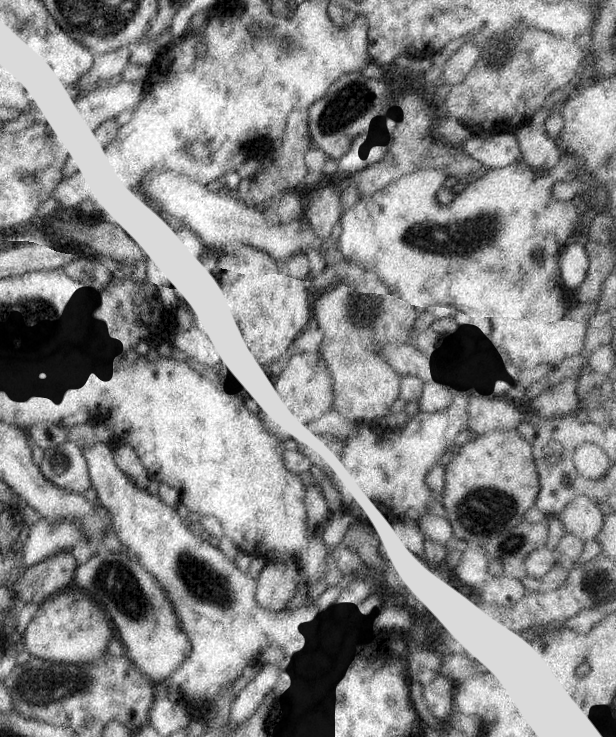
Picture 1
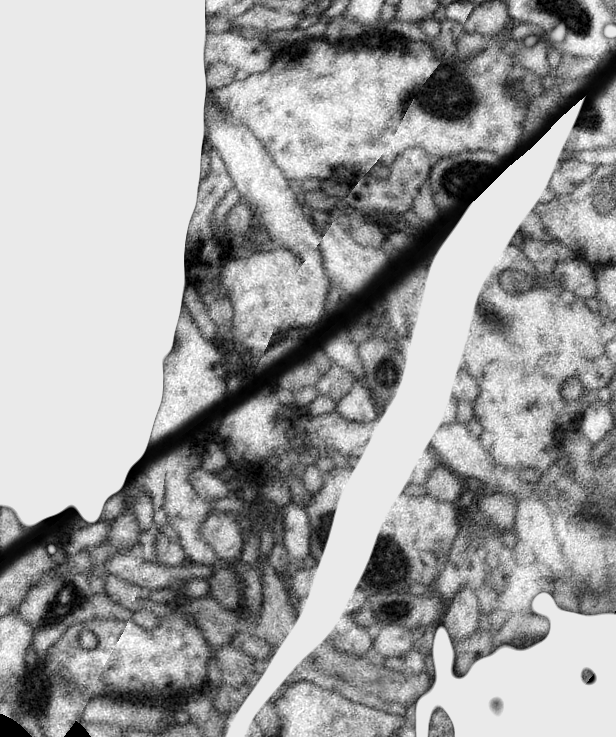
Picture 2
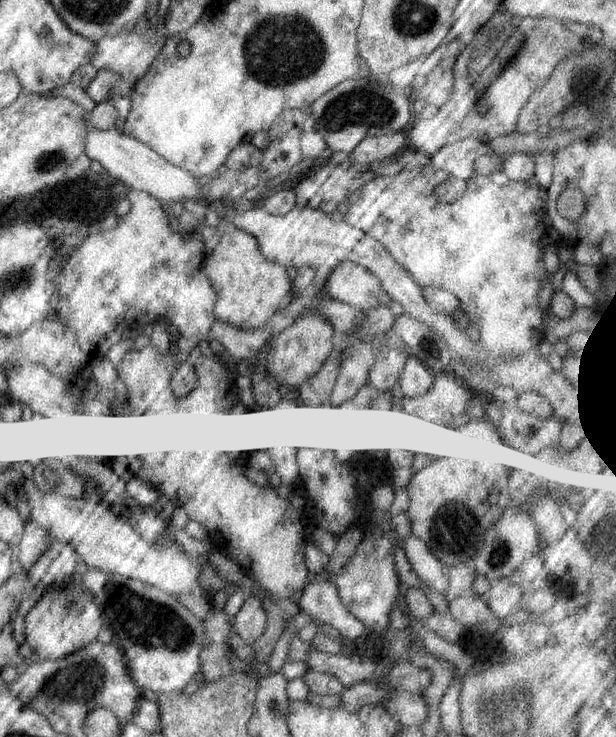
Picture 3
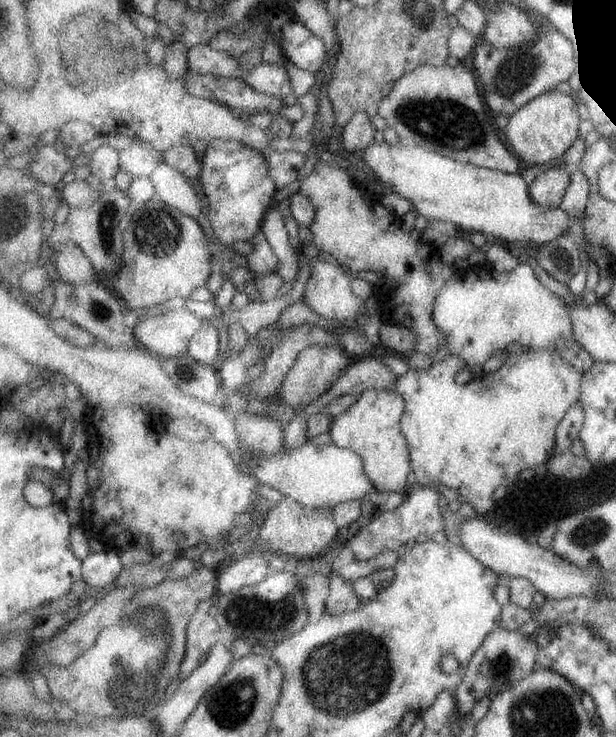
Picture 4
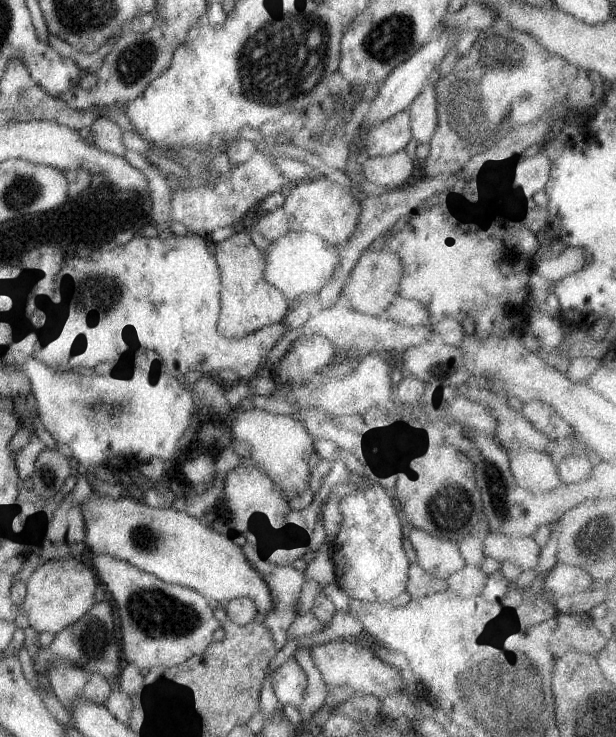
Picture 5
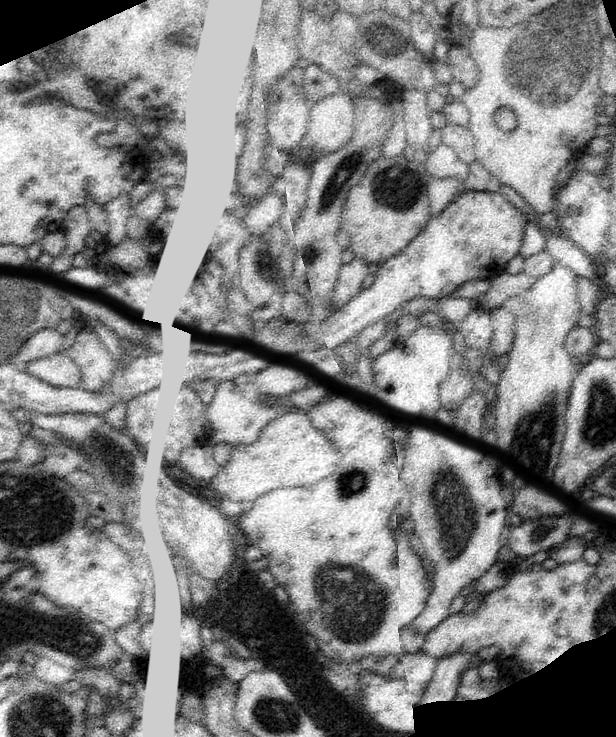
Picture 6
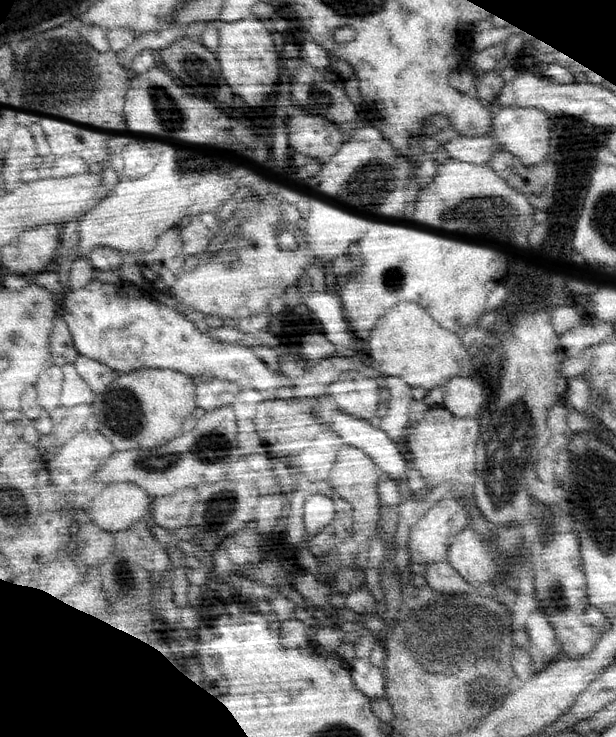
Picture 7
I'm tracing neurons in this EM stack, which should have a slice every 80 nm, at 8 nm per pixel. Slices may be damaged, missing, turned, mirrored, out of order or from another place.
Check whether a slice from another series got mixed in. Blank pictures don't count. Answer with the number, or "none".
none

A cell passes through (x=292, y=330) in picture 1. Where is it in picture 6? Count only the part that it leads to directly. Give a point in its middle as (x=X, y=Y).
(x=289, y=455)

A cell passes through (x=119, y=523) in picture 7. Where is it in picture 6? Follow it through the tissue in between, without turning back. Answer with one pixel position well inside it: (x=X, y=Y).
(x=330, y=128)

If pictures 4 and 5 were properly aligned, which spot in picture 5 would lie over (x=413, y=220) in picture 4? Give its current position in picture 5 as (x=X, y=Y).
(x=196, y=512)

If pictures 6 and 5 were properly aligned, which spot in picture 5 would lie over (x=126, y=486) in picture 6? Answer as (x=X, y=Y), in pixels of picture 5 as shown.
(x=267, y=155)

